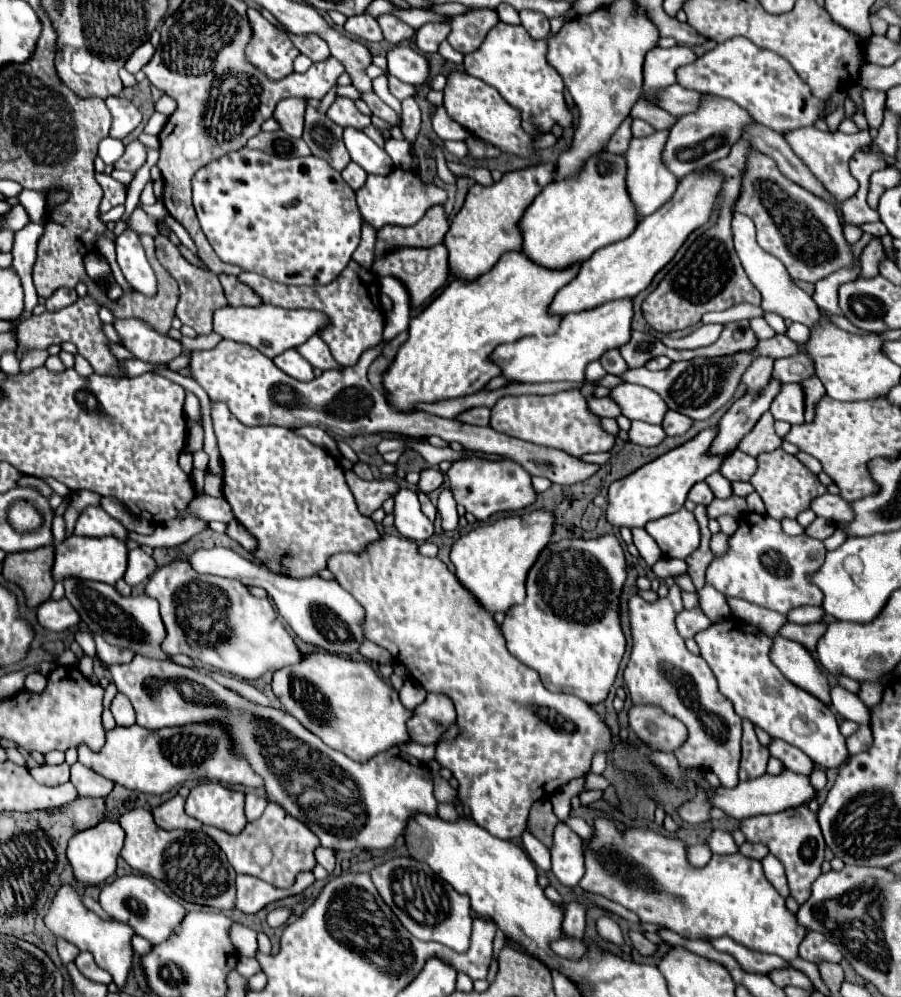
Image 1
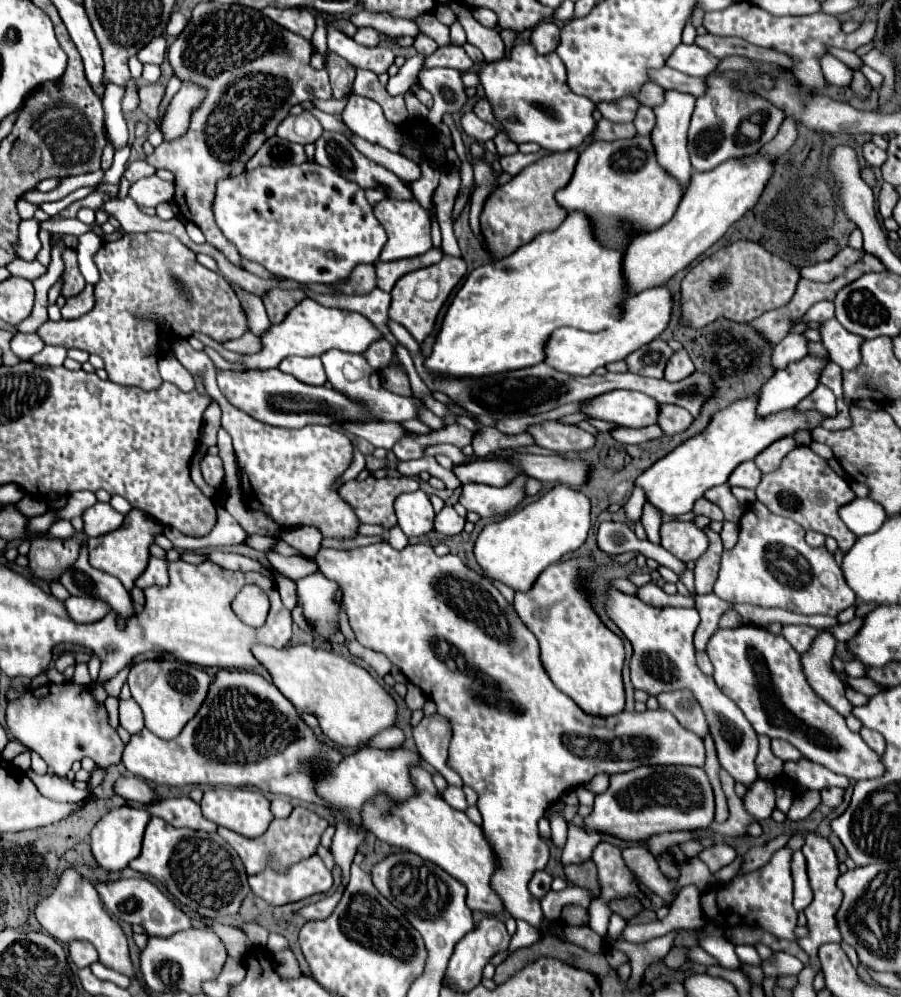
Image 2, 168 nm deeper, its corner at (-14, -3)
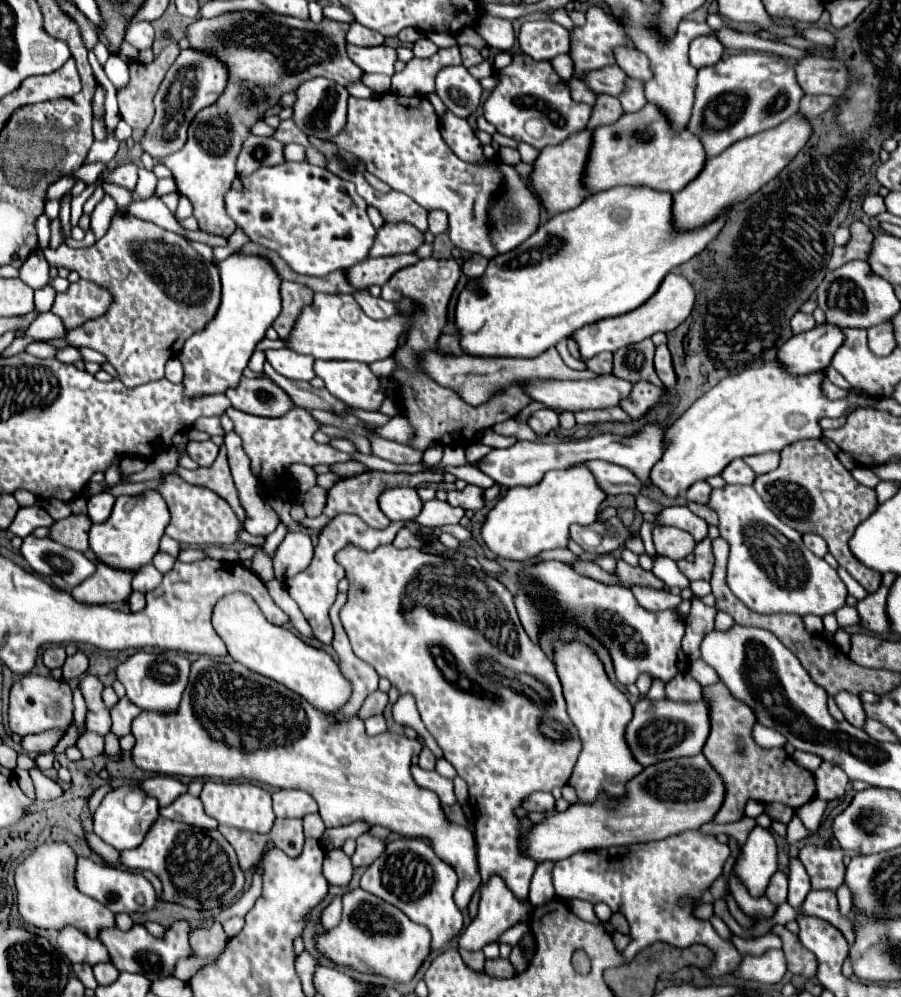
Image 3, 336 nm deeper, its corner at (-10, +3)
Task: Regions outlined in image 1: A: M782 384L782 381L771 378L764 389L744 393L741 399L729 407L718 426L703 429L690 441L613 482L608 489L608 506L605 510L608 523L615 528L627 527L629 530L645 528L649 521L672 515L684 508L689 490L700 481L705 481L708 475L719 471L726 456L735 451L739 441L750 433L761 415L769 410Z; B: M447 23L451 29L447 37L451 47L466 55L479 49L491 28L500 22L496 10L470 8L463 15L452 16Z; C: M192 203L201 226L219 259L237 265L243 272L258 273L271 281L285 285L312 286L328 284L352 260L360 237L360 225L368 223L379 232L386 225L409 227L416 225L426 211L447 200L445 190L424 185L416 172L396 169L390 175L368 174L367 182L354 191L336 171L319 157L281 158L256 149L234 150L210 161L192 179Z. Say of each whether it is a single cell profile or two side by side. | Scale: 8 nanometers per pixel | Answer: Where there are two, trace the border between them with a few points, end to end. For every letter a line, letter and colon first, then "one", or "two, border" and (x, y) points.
A: two, border (718, 426), (709, 449), (713, 453), (726, 455)
B: one
C: two, border (356, 191), (355, 200), (357, 208), (364, 221)

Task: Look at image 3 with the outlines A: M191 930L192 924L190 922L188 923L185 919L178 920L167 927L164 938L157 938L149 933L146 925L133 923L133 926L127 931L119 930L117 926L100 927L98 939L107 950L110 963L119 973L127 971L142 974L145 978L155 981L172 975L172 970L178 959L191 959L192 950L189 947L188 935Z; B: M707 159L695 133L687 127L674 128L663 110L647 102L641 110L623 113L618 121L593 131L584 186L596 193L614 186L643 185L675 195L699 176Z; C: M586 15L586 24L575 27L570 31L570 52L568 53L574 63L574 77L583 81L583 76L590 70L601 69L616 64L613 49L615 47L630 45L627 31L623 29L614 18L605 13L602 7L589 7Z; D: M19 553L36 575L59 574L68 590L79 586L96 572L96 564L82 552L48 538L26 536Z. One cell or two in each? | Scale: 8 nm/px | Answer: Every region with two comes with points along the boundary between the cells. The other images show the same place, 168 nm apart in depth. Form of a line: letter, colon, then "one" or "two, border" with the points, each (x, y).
A: one
B: one
C: one
D: one

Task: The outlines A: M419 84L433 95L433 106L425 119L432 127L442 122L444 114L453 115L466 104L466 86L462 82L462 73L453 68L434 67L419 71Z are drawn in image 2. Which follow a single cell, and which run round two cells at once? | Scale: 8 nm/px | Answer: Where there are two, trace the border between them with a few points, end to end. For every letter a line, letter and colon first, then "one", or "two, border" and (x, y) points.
A: one

